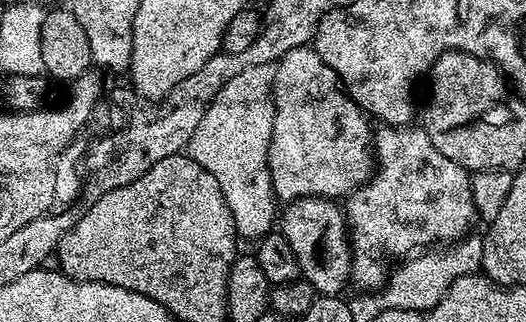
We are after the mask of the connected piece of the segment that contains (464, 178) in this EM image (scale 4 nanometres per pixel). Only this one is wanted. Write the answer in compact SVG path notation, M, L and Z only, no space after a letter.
M409 124L381 125L379 129L374 134L374 173L347 195L342 206L344 216L348 219L348 233L352 244L350 282L360 292L379 290L384 285L390 273L388 261L391 258L403 260L421 248L455 242L473 229L472 221L477 221L478 218L476 197L472 194L472 174L454 164L454 160L446 160L446 156L442 156L442 152L434 148L430 136L423 128Z

